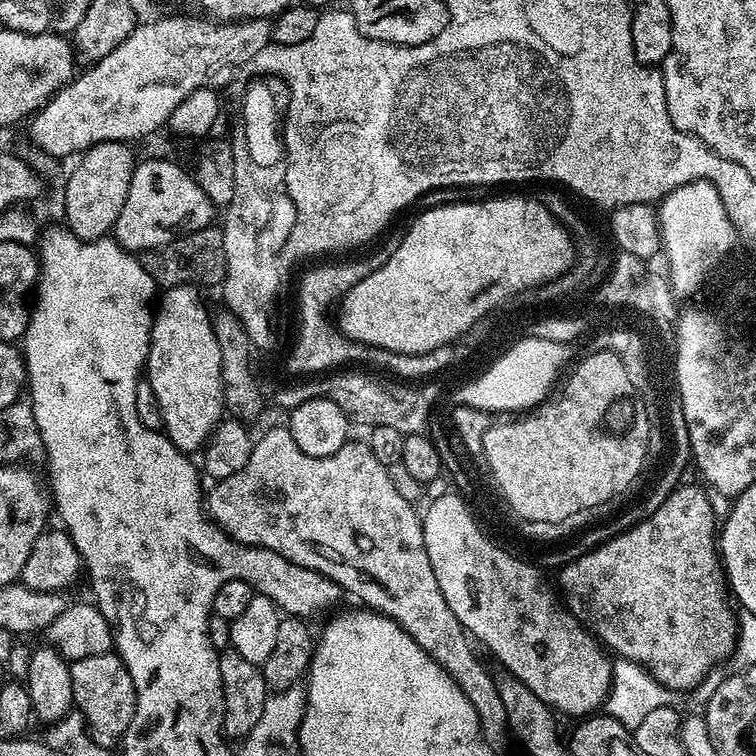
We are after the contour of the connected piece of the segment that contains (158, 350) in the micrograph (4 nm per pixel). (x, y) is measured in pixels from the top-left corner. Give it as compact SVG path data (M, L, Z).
M183 284L182 286L167 289L167 291L163 293L164 297L162 297L161 300L159 297L152 318L152 337L146 349L146 378L154 390L154 398L158 398L158 410L162 414L162 422L164 423L162 429L163 435L166 437L166 440L166 435L168 435L168 440L172 443L169 445L171 445L175 451L185 454L192 454L191 452L199 453L201 449L203 449L204 445L208 442L208 435L216 429L216 425L220 423L226 412L224 387L222 386L222 354L218 350L218 340L214 338L214 328L212 326L213 317L210 315L210 312L208 316L207 310L204 309L204 304L200 301L200 292L201 289L199 287Z

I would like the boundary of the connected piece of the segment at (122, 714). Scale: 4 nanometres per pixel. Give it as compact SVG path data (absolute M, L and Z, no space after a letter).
M112 652L94 654L90 658L71 661L70 682L72 683L72 702L75 711L82 717L90 740L92 736L93 742L101 744L104 748L112 748L115 744L117 747L128 733L128 727L134 718L134 710L136 709L136 691L134 690L134 682L128 673L128 667L123 664L119 655Z

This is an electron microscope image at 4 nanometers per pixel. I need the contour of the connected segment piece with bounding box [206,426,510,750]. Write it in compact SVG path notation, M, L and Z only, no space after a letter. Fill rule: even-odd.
M287 427L272 428L269 432L264 432L261 436L258 436L250 450L250 462L246 462L246 466L242 470L238 470L238 474L230 474L230 478L215 481L211 487L212 489L209 492L207 489L206 492L206 515L209 521L215 524L227 539L237 540L241 546L274 550L274 554L286 558L290 564L297 564L303 568L309 568L311 572L322 574L328 580L336 583L337 589L344 591L345 588L350 595L357 596L360 599L357 601L363 607L370 608L374 612L380 612L383 616L388 616L394 622L398 622L402 626L402 630L406 630L406 634L410 634L410 638L414 638L414 642L418 642L418 646L422 646L422 650L426 650L426 654L431 660L438 662L438 666L442 666L442 670L446 670L446 674L450 674L450 678L454 678L454 682L458 682L462 694L466 694L466 698L470 698L470 706L474 706L474 710L478 714L480 729L490 747L503 750L507 746L508 740L510 744L506 709L502 698L498 694L498 686L493 673L488 673L484 669L483 662L476 657L476 652L472 649L474 647L473 641L468 633L464 631L462 622L458 622L458 618L454 618L454 610L450 610L450 606L446 606L446 598L442 598L442 589L438 587L438 578L434 578L434 566L430 566L430 554L426 554L421 513L412 509L415 508L413 501L402 498L402 494L398 494L398 490L394 490L394 482L390 482L387 466L382 462L378 462L378 458L374 458L374 454L368 449L367 443L355 444L355 442L349 442L342 446L342 450L338 450L326 458L310 458L310 454L302 454L302 450L298 450L298 446L288 435Z

